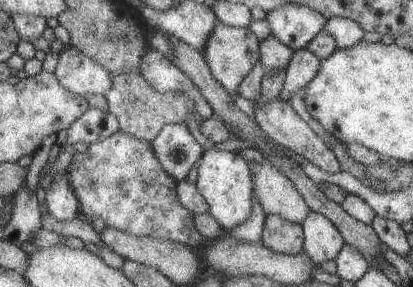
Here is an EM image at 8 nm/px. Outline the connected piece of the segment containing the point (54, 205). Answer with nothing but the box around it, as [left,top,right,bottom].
[45,171,81,222]

